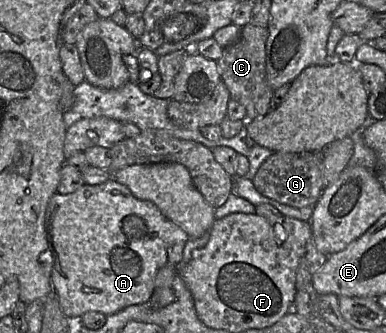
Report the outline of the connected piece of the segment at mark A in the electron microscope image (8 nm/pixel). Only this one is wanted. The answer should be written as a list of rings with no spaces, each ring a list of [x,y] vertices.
[[[110,178],[100,185],[84,184],[71,194],[56,192],[49,200],[45,227],[54,255],[51,273],[53,292],[66,317],[82,317],[87,312],[100,312],[105,316],[127,307],[150,301],[157,272],[167,264],[178,266],[190,239],[187,233],[167,219],[150,201],[139,200],[124,185]]]

